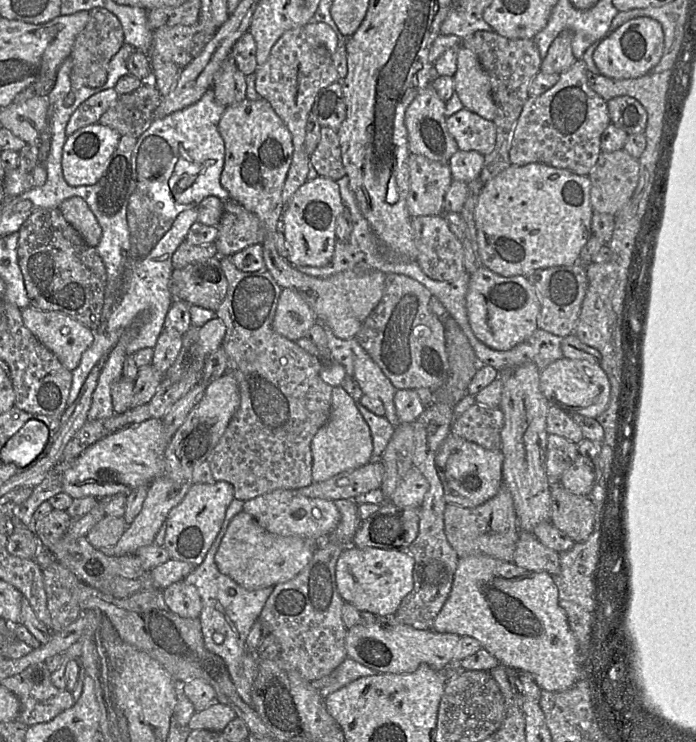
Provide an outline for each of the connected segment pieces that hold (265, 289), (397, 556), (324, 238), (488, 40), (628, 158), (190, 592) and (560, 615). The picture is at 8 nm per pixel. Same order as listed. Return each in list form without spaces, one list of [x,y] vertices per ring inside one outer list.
[[[221,258],[221,267],[228,281],[228,290],[223,302],[216,310],[216,315],[226,326],[226,334],[222,346],[229,360],[229,370],[233,373],[238,383],[240,405],[220,441],[208,457],[207,463],[211,473],[216,481],[224,481],[231,484],[234,488],[234,499],[242,501],[253,499],[276,489],[298,490],[310,486],[314,483],[312,479],[311,442],[315,434],[329,419],[333,387],[321,379],[322,360],[320,357],[310,354],[299,346],[297,342],[289,340],[274,331],[273,320],[283,288],[275,281],[272,275],[265,269],[256,272],[243,272],[236,268],[230,258]]]
[[[350,545],[337,560],[336,586],[345,603],[385,620],[396,613],[402,600],[412,591],[413,569],[414,559],[406,550],[357,548]]]
[[[315,177],[308,179],[289,199],[281,218],[281,230],[288,245],[288,261],[293,266],[323,267],[334,254],[337,237],[336,222],[343,214],[338,181]]]
[[[477,31],[463,39],[463,46],[474,52],[490,78],[491,93],[496,106],[493,122],[496,126],[496,142],[492,151],[484,156],[484,164],[478,180],[487,183],[511,165],[509,151],[514,126],[529,95],[529,86],[540,72],[543,58],[533,39],[510,39],[495,31]]]
[[[609,124],[603,131],[600,140],[601,154],[588,177],[591,181],[590,202],[594,213],[608,213],[616,215],[632,196],[639,180],[639,161],[624,149],[628,134]]]
[[[184,580],[162,590],[169,609],[183,618],[198,618],[203,609],[203,600],[198,589]]]
[[[486,555],[460,559],[451,592],[436,616],[432,629],[439,633],[455,633],[478,640],[483,649],[498,662],[518,672],[532,675],[541,690],[560,692],[571,688],[580,678],[577,641],[567,616],[559,605],[559,592],[554,579],[546,572],[532,572]]]

